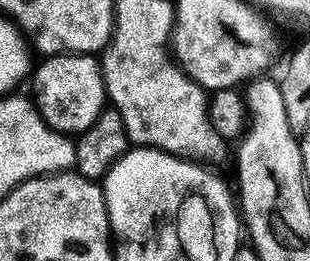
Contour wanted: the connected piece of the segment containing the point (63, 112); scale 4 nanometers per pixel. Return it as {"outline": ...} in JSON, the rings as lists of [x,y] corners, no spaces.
{"outline":[[[51,56],[41,63],[32,76],[32,99],[42,121],[52,130],[71,138],[96,126],[100,114],[108,107],[101,63],[94,56]]]}

